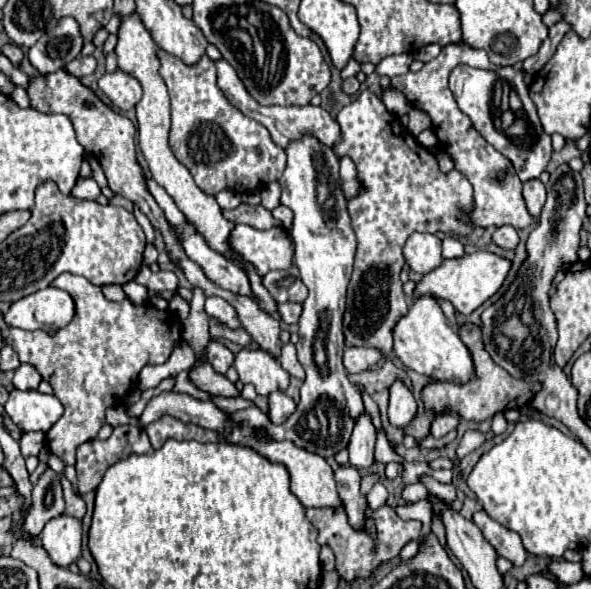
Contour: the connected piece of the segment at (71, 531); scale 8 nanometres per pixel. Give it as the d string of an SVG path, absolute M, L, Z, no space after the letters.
M62 514L46 522L40 542L50 554L54 564L70 566L80 558L82 548L82 524L78 518Z

